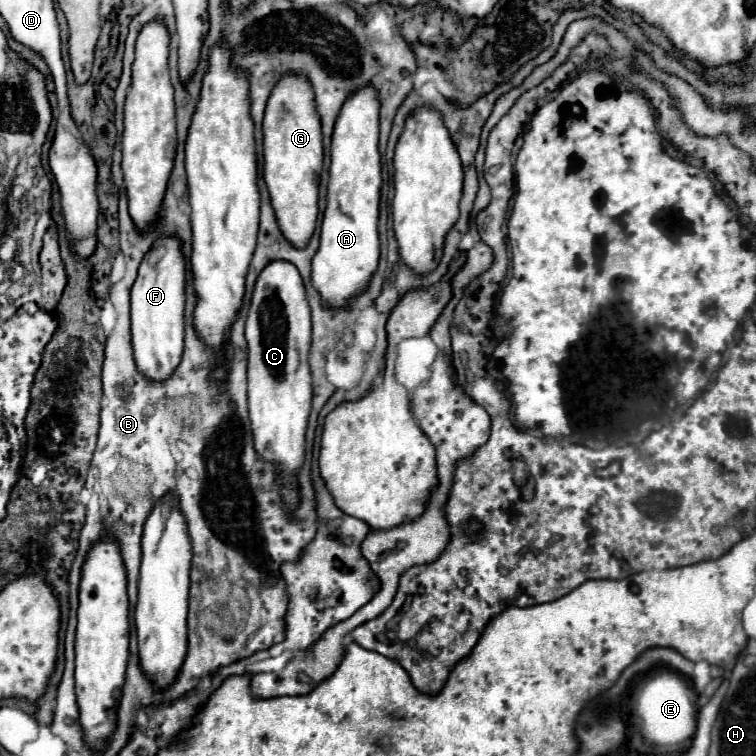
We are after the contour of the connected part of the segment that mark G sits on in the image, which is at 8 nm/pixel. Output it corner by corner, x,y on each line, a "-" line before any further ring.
283,75
267,103
263,121
263,179
281,235
295,247
305,249
317,225
319,177
323,169
321,121
315,111
313,87
303,75

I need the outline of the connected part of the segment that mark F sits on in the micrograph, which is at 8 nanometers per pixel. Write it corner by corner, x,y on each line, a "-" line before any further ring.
175,237
159,239
139,267
137,281
131,289
131,343
133,357
139,373
155,383
165,381
181,363
183,355
183,309
185,309
185,259
181,255
181,243

